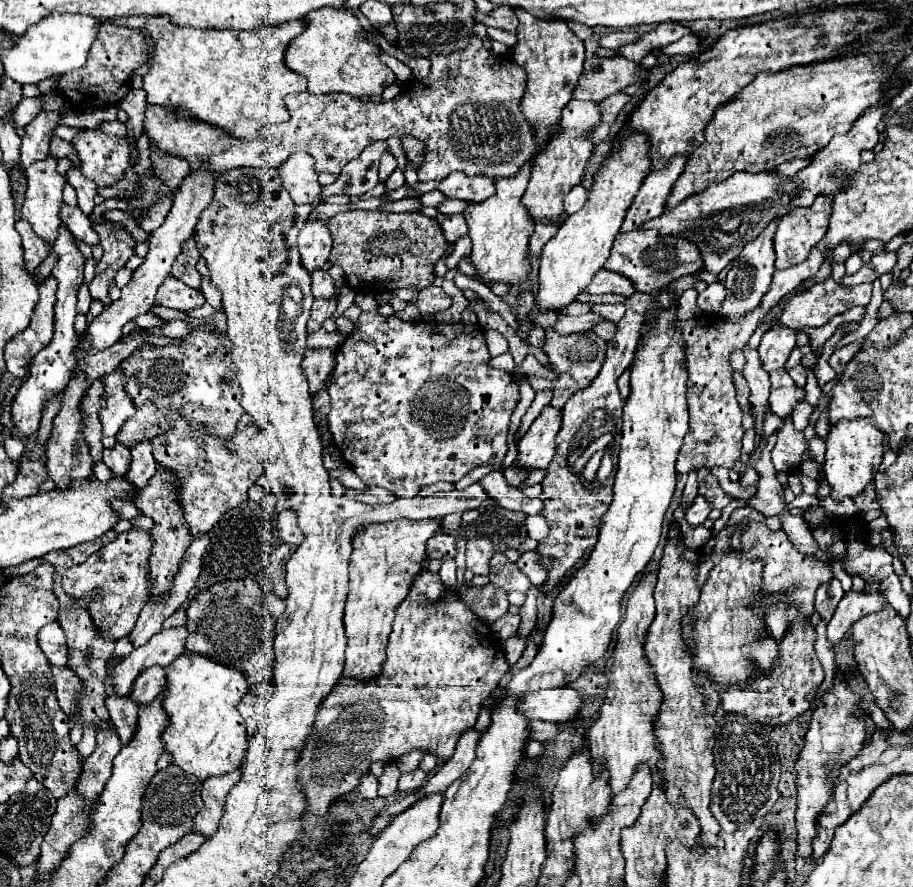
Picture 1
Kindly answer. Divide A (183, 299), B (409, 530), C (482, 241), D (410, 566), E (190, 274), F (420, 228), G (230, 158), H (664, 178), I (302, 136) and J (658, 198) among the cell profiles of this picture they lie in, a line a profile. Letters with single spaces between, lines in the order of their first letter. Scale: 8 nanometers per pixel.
A
B D
C
E
F
G I
H J

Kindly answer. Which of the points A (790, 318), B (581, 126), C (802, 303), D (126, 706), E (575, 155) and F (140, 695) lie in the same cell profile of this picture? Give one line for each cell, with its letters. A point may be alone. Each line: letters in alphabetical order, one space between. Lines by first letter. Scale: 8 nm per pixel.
A C
B E
D
F

